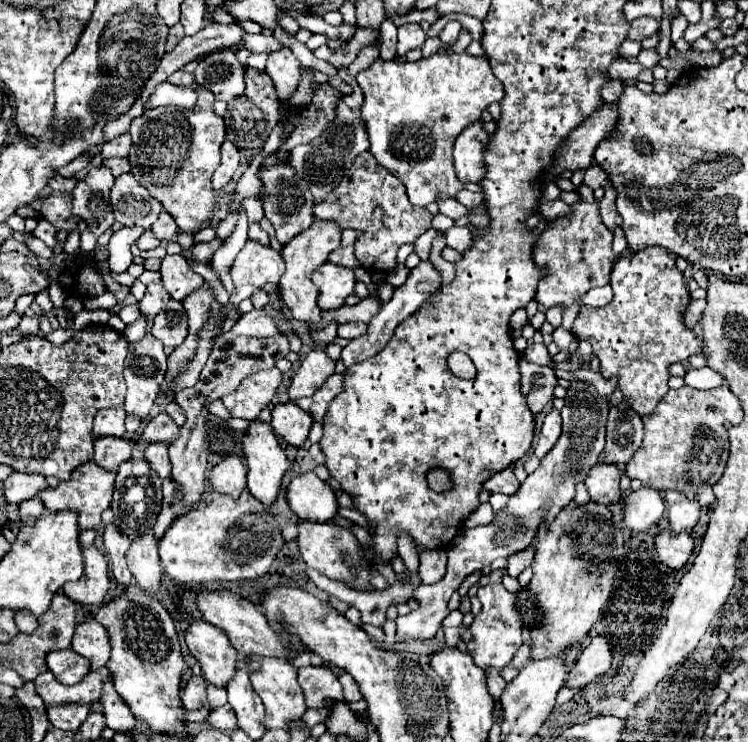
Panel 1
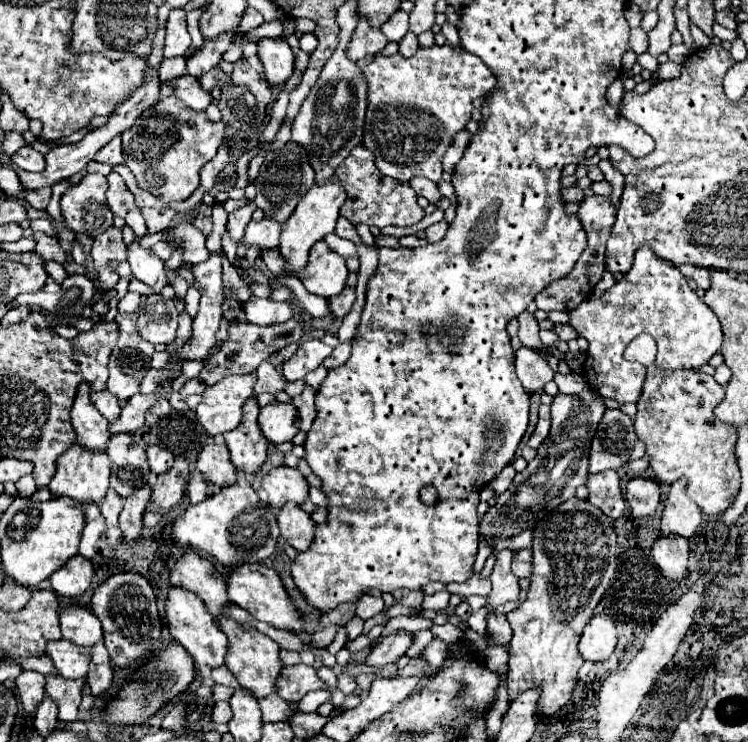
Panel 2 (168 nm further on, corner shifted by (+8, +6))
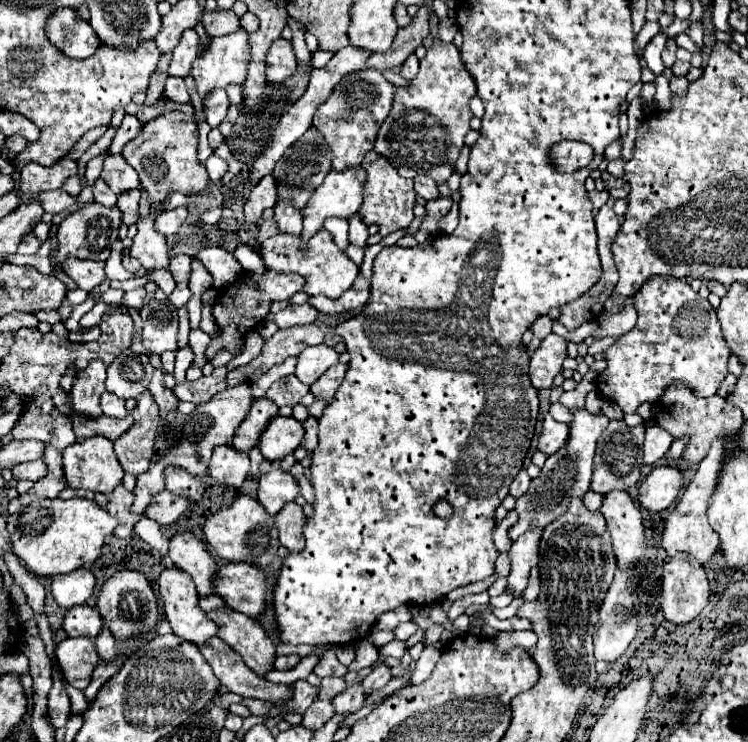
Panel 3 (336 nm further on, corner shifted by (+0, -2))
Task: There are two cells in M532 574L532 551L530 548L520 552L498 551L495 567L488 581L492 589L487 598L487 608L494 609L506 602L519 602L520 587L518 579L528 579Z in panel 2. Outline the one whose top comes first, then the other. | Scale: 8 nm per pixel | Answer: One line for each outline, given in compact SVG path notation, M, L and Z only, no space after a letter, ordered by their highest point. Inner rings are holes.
M530 548L514 553L512 571L518 579L528 579L532 574L532 551Z
M509 550L498 551L495 567L488 581L492 589L487 598L487 608L494 609L506 602L519 602L520 587L517 576L512 571L514 552Z

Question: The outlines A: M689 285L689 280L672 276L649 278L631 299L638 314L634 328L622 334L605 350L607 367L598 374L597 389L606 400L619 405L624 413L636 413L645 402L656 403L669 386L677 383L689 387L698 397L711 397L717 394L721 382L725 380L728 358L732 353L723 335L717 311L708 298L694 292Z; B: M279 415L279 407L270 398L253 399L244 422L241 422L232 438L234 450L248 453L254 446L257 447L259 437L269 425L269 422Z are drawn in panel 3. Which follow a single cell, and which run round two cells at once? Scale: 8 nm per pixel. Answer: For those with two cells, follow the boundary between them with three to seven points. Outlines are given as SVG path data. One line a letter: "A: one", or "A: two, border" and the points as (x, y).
A: one
B: one

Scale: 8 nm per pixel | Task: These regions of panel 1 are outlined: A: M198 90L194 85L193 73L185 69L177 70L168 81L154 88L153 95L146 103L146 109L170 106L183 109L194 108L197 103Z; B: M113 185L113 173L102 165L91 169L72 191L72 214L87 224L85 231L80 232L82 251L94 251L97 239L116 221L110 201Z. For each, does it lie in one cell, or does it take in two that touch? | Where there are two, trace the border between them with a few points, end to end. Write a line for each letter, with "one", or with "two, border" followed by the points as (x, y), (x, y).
A: two, border (168, 82), (177, 85), (193, 85)
B: one

